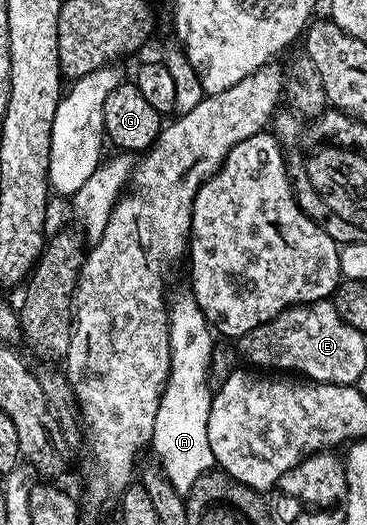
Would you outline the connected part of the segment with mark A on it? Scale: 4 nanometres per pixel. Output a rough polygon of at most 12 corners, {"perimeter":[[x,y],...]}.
{"perimeter":[[192,293],[169,306],[169,375],[150,447],[187,496],[207,440],[214,331]]}

